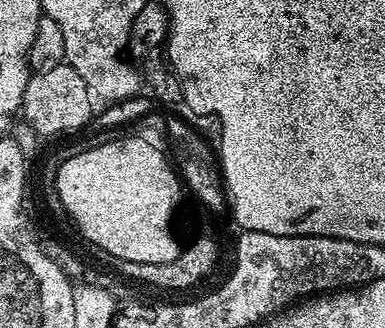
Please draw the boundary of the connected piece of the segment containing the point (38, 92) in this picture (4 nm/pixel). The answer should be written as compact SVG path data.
M62 62L29 74L24 90L22 119L41 137L64 135L67 131L80 133L88 127L86 125L92 119L92 103L94 104L94 97L89 93L86 81L78 77L78 73L69 63Z

